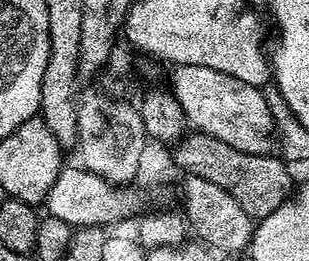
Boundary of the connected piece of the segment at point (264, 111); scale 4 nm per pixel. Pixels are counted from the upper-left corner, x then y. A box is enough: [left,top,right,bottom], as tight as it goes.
[170,65,274,155]

